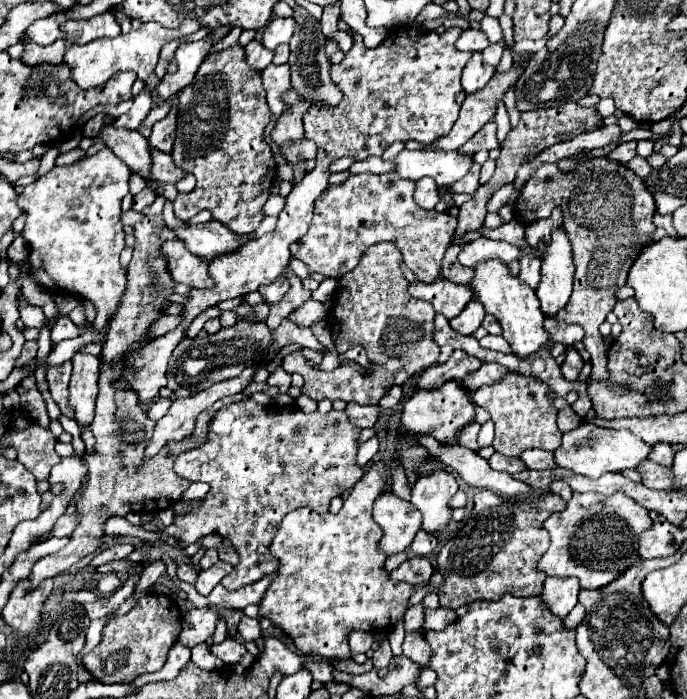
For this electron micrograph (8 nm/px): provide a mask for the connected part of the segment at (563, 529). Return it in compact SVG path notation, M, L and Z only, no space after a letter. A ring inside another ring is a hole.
M596 492L574 494L564 512L552 514L544 522L544 528L550 532L550 546L540 558L538 568L548 576L574 576L580 580L580 586L588 590L602 588L638 562L638 536L648 530L650 524L648 510L636 506L636 502L624 494L612 494L608 498Z

